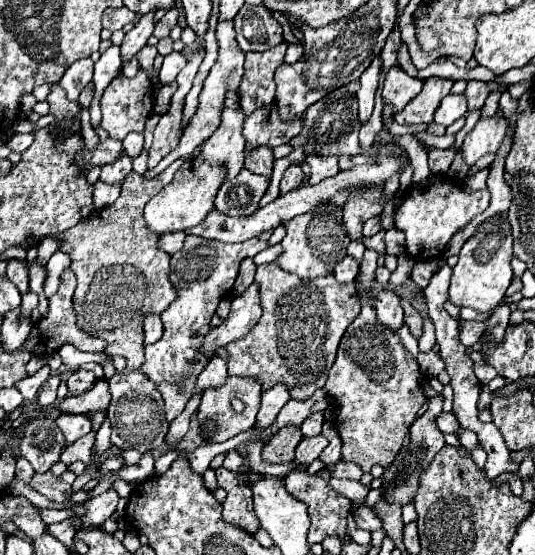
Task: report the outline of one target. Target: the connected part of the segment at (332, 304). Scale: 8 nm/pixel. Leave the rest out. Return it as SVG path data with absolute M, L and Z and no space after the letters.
M277 263L259 265L255 281L261 287L263 315L261 315L259 323L249 331L249 335L245 335L243 339L233 341L225 347L227 355L229 355L229 359L227 359L229 375L239 375L239 377L253 375L263 383L263 391L267 391L275 383L285 383L289 387L289 393L293 399L307 399L325 385L327 373L337 355L337 345L339 345L345 329L349 327L349 323L361 311L355 283L341 285L341 283L337 283L337 279L333 279L331 273L325 277L317 277L317 279L299 279L297 275L287 273L281 267L277 267Z

